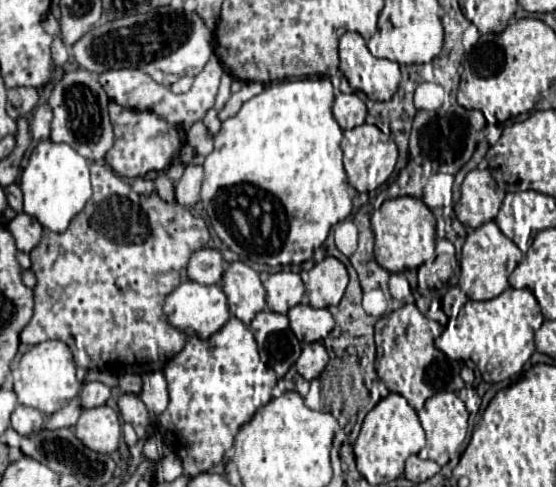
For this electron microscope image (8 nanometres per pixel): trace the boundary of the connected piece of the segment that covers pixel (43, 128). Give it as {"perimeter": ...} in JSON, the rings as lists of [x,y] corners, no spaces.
{"perimeter":[[[39,104],[31,114],[31,134],[35,140],[49,138],[49,124],[53,120],[53,110],[49,104]]]}

